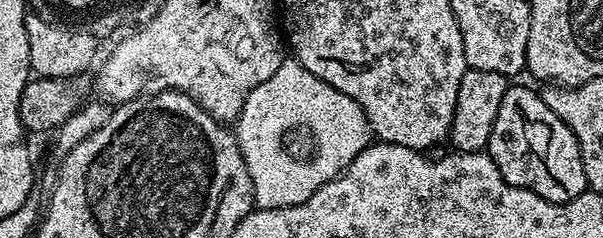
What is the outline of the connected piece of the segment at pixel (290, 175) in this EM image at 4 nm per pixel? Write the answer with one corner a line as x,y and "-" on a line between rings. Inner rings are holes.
285,60
265,84
257,84
245,100
237,123
239,147
245,160
245,168
251,174
255,193
255,206
260,210
296,206
317,188
343,173
351,161
369,145
371,127
367,125
367,114
345,92
337,92
325,80
313,76
300,62

